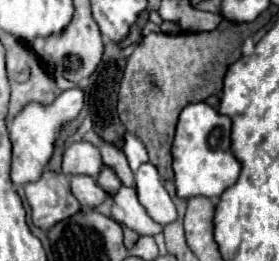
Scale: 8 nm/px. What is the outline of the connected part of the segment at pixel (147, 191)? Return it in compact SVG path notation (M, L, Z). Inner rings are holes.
M150 162L142 164L136 172L136 194L148 216L160 226L166 226L176 220L176 206L164 190L158 170Z

